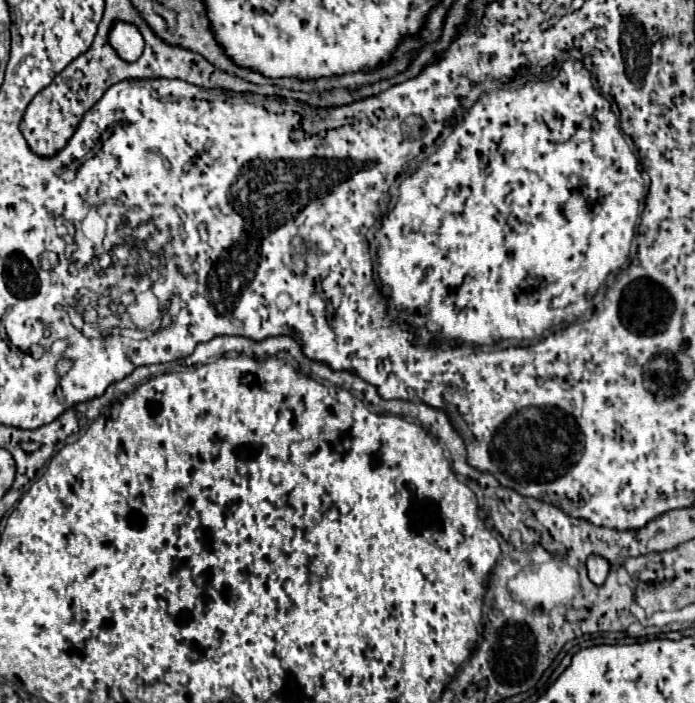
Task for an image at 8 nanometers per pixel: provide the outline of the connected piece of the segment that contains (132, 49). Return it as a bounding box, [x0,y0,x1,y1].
[108,20,144,62]

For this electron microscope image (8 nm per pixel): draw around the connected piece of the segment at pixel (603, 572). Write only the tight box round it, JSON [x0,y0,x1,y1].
[586,556,610,586]

